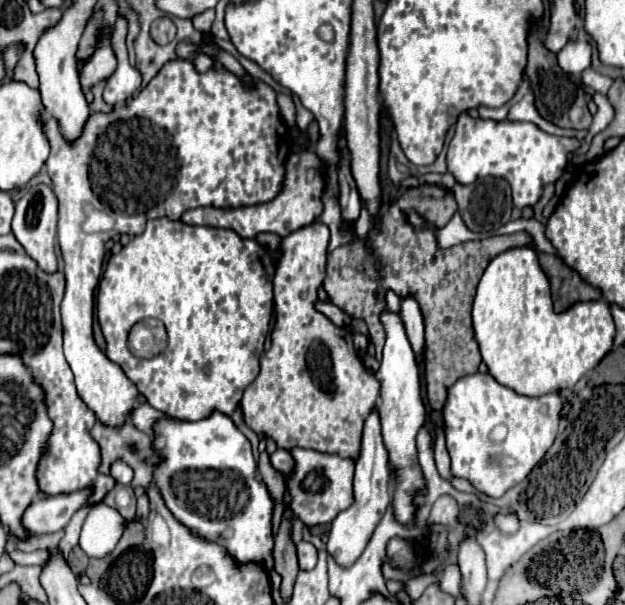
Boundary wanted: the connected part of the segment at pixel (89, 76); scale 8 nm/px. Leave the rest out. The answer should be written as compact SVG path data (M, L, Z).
M105 27L101 29L101 33L97 35L97 43L93 49L93 55L89 59L85 59L79 67L79 81L81 81L81 89L85 93L87 102L91 103L93 100L92 89L99 83L109 79L115 69L117 69L117 57L113 51L113 29Z

